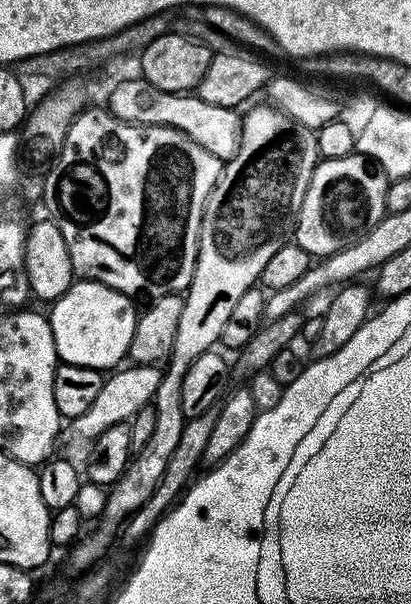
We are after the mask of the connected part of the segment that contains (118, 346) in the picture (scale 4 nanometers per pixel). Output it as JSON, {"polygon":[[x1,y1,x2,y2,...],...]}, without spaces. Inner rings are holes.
{"polygon":[[77,279,71,290,51,305,50,323,57,357,66,364,90,366,101,370,115,369,127,357,130,338,134,338,138,308,132,304,135,303,129,297,123,296,118,290,107,288,105,284,99,284,96,280]]}

